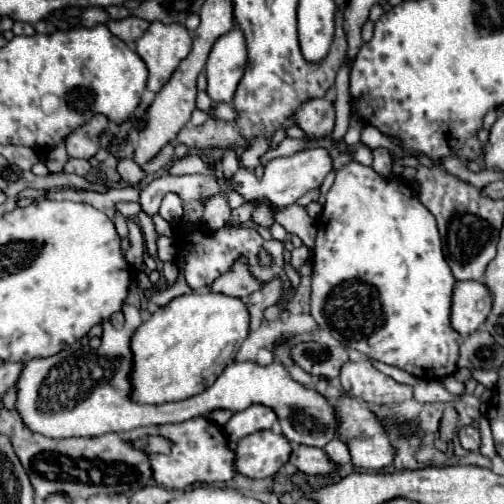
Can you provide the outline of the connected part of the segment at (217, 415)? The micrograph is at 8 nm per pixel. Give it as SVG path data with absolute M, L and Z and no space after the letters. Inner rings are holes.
M214 409L214 411L210 411L210 413L206 415L206 419L208 419L208 421L218 423L220 427L222 427L230 417L232 417L232 411L228 411L228 409Z

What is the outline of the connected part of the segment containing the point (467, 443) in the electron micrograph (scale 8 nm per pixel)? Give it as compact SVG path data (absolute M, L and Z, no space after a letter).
M462 427L458 431L458 437L460 437L460 443L466 451L478 451L480 449L480 433L476 427Z

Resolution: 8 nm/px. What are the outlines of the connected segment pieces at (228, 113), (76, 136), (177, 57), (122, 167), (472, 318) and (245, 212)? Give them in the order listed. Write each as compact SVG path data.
M218 103L218 105L212 105L210 111L208 111L208 115L214 117L214 119L230 121L230 123L236 119L236 113L234 113L234 109L232 109L230 103Z
M104 115L92 117L88 123L84 123L76 133L72 133L66 139L66 151L70 157L90 159L96 155L96 151L102 147L102 135L108 131L110 121Z
M150 25L144 37L134 43L134 51L148 67L148 91L158 93L180 61L190 53L192 37L184 25Z
M127 158L118 161L117 171L125 182L133 186L141 182L146 176L146 173L134 160Z
M458 281L452 293L452 329L462 337L474 333L488 317L492 295L480 281Z
M245 202L240 207L233 209L230 219L226 222L226 225L250 225L250 219L252 219L252 213L258 209L257 202Z

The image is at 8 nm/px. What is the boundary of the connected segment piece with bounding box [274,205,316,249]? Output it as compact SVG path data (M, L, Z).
M290 205L290 207L278 207L274 209L274 219L280 221L280 225L288 231L294 233L302 239L304 247L312 249L314 247L314 237L316 237L316 223L314 219L308 217L306 209L300 205Z

